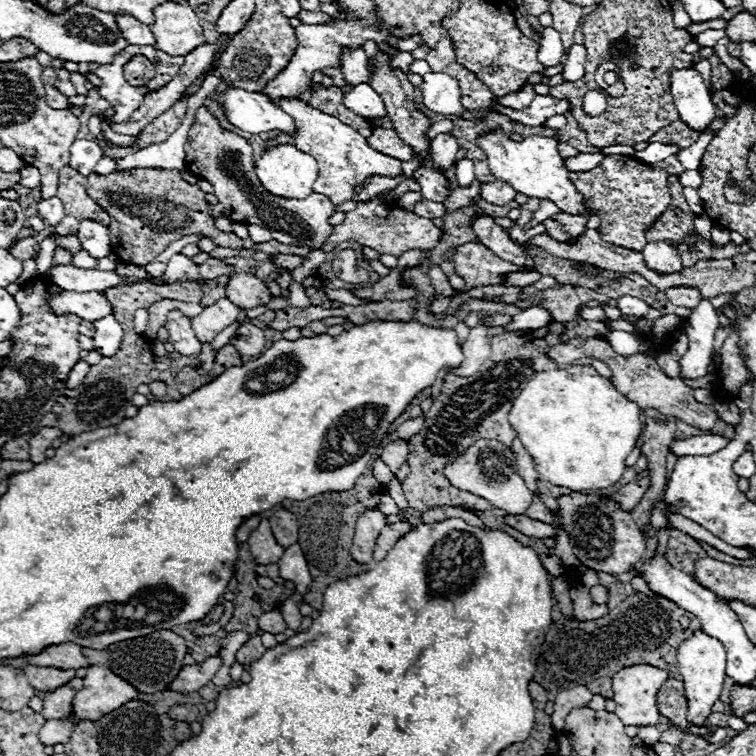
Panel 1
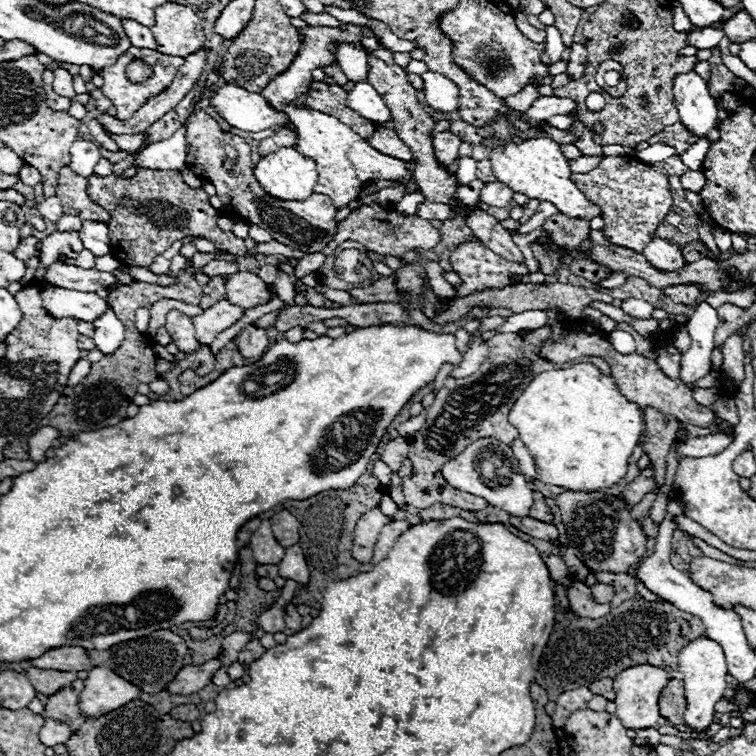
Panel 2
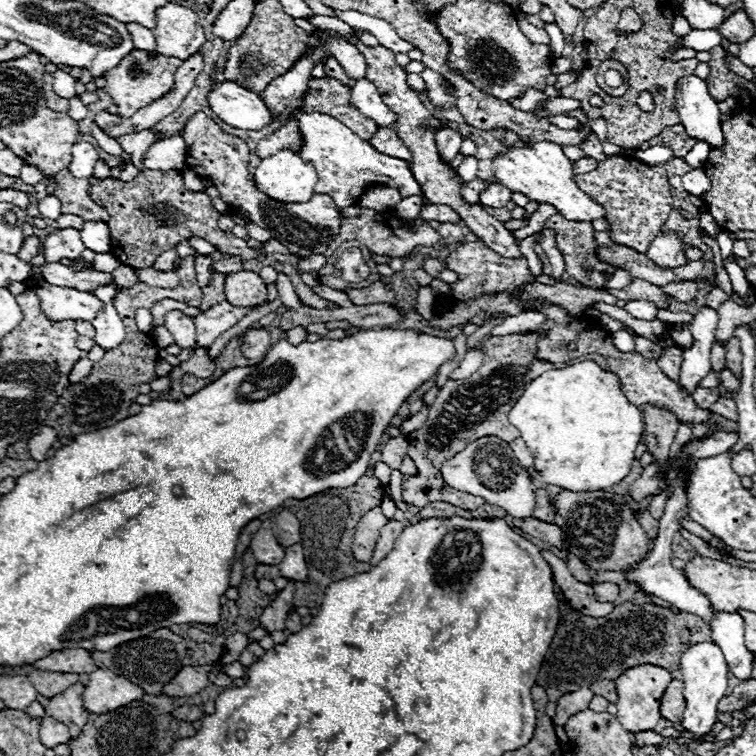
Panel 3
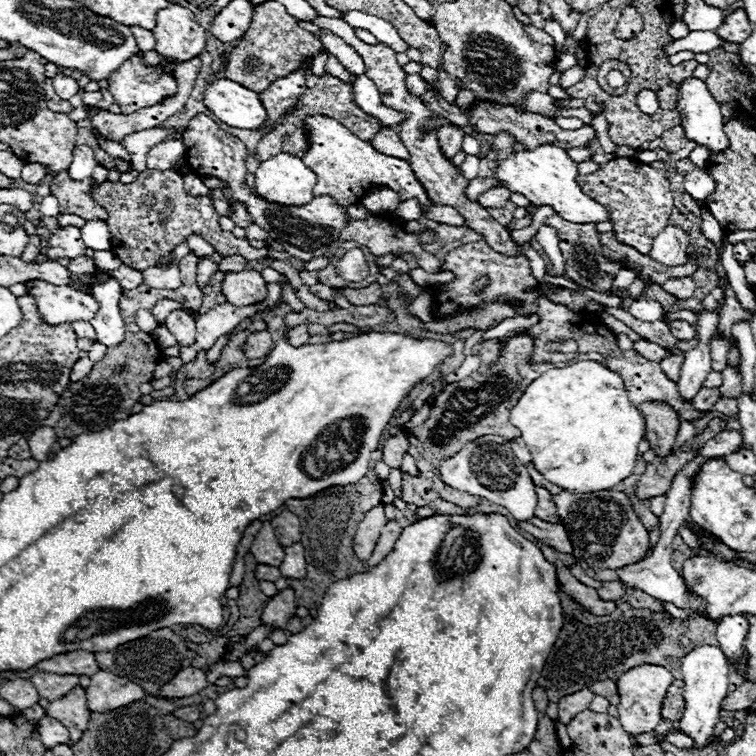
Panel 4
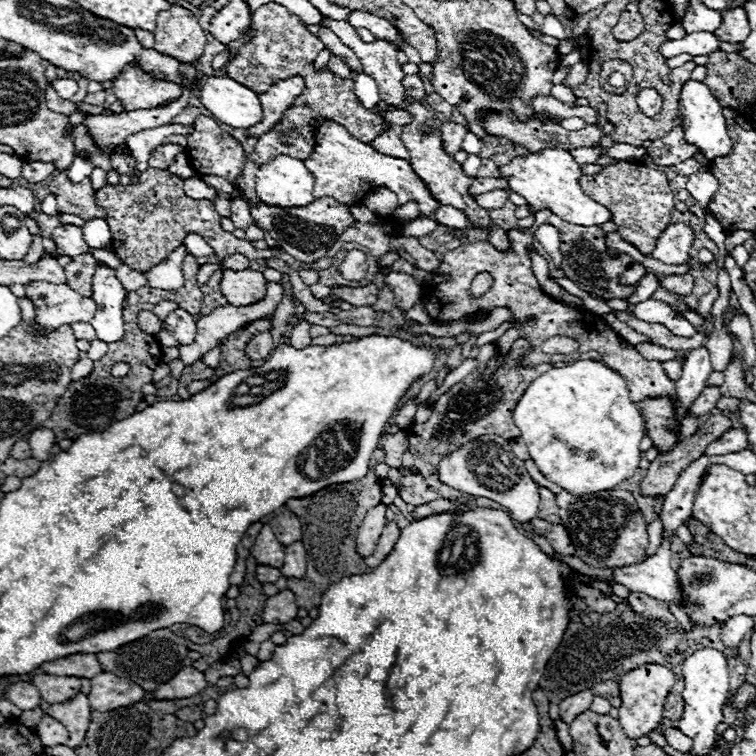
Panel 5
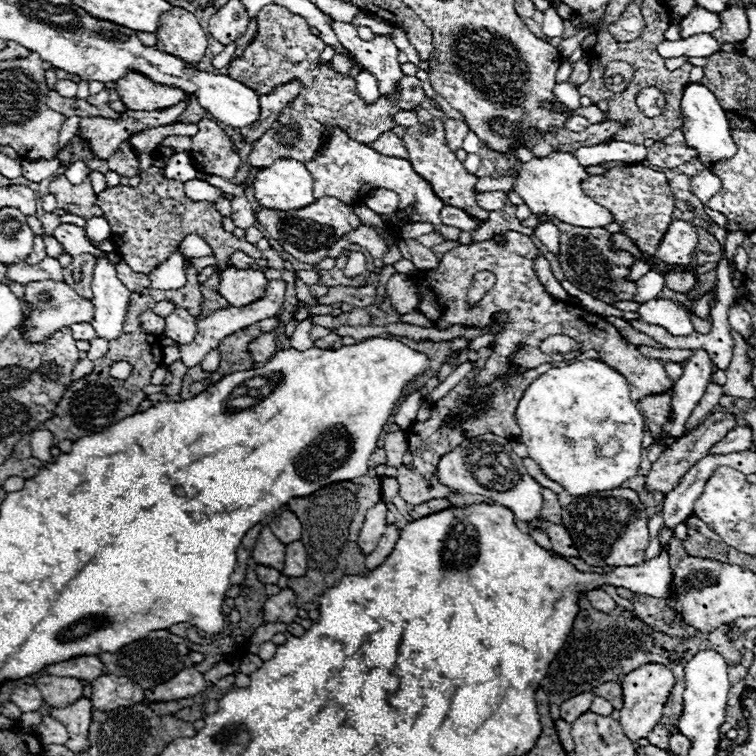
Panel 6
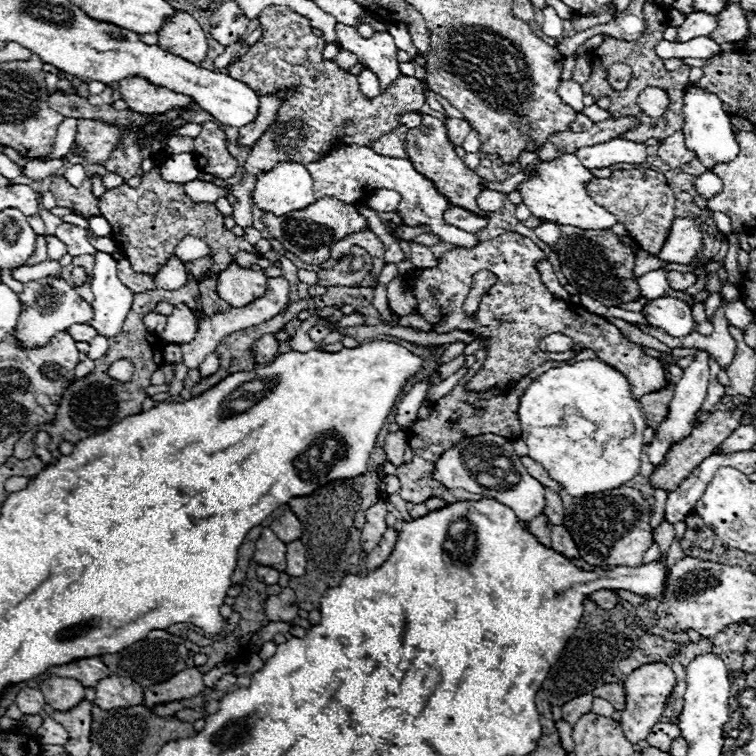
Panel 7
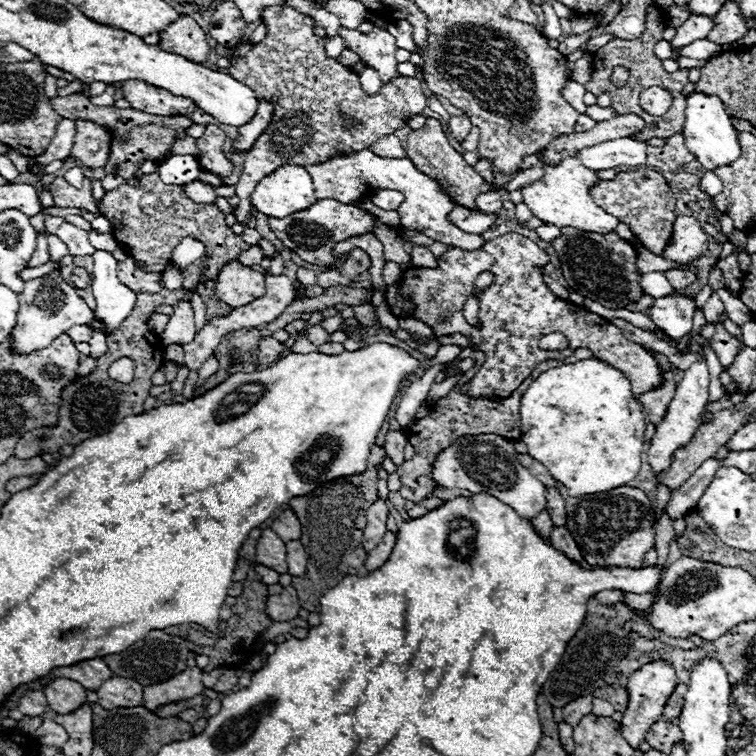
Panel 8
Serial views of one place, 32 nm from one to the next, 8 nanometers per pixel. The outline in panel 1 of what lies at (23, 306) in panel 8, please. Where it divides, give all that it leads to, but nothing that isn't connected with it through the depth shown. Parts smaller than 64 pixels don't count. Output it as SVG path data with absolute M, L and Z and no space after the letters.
M62 290L60 294L52 294L48 304L50 304L52 312L58 316L74 314L74 316L80 316L82 320L90 320L90 322L112 312L112 306L106 300L106 296L102 296L98 292Z

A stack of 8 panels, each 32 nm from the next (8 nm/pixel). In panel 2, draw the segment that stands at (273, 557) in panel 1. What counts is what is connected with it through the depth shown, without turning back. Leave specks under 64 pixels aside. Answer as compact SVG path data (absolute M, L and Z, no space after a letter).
M262 520L262 526L250 538L250 550L258 564L278 564L284 558L284 548L276 542L268 520Z

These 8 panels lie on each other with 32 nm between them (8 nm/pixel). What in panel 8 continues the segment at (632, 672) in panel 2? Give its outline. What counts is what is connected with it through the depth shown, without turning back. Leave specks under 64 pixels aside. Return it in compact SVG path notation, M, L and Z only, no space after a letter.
M662 658L644 664L640 670L636 670L628 678L628 688L626 690L630 692L630 702L628 702L628 708L626 708L620 724L622 724L622 736L626 738L626 742L634 750L640 746L640 742L644 742L644 736L650 730L650 724L654 724L662 716L666 700L674 692L676 684L678 684L678 678L676 678L674 668L666 660L662 660Z

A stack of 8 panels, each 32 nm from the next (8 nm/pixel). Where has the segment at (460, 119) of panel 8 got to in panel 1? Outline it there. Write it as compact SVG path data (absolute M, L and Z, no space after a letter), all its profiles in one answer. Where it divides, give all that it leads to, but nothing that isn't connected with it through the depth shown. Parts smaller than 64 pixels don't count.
M438 134L432 140L430 148L432 148L432 160L434 160L436 168L448 170L456 160L456 152L458 152L460 144L452 134Z

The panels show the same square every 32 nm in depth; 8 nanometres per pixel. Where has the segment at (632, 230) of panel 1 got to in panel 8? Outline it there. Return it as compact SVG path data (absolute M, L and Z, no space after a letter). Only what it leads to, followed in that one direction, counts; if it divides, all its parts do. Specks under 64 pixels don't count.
M640 168L634 172L618 172L614 180L602 180L590 192L600 208L610 212L620 222L628 224L636 238L654 254L662 254L672 240L674 222L676 222L676 198L660 172Z

